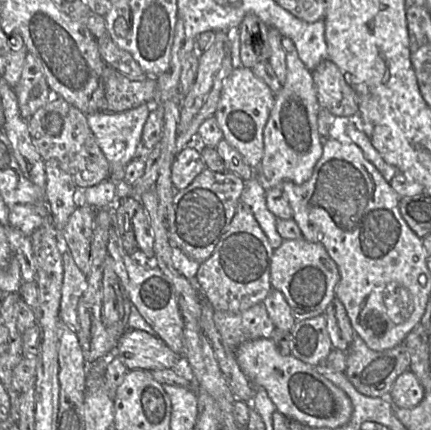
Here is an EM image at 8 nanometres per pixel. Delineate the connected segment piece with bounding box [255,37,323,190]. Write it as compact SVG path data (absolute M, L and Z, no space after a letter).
M282 38L286 56L286 80L274 97L274 105L264 128L264 153L256 170L261 182L268 187L281 186L285 181L297 185L312 175L316 162L322 155L323 138L318 131L318 114L321 109L314 86L312 72L299 58L290 38Z

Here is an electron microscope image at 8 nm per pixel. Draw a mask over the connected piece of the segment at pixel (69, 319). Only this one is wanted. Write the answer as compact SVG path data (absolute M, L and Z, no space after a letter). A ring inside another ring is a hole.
M63 252L63 283L59 318L74 331L79 331L78 302L87 288L87 276L77 267L71 253Z

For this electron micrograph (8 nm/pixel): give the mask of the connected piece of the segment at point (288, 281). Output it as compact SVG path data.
M301 237L283 240L281 246L274 250L270 264L271 286L284 295L296 321L324 314L329 303L335 298L339 280L336 263L320 243Z

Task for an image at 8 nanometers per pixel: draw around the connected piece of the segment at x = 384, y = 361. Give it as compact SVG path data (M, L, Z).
M355 333L346 354L345 375L358 392L369 397L388 397L397 377L410 365L410 356L404 343L391 349L374 351Z

